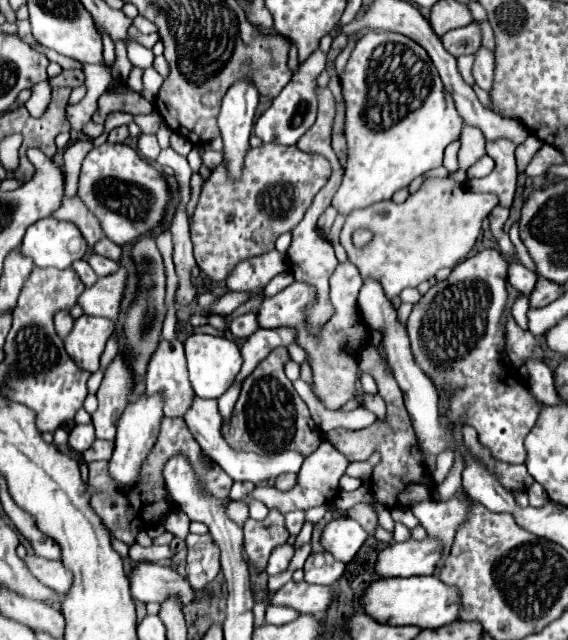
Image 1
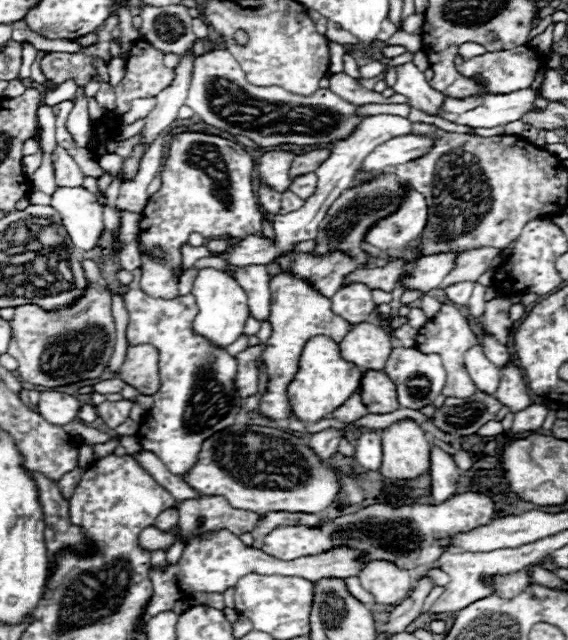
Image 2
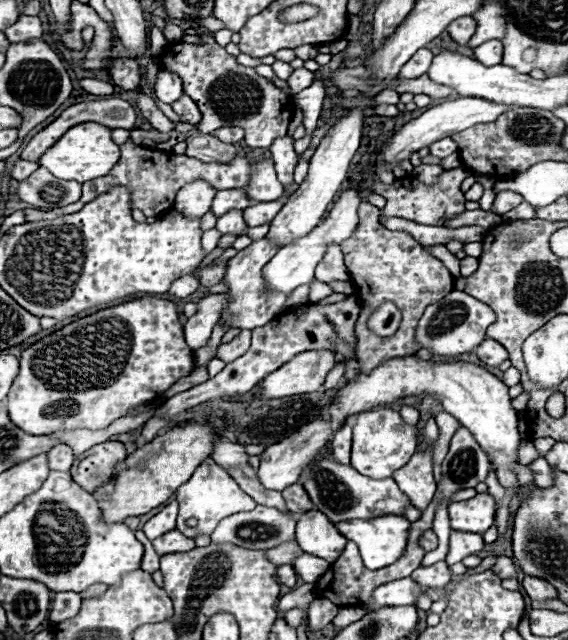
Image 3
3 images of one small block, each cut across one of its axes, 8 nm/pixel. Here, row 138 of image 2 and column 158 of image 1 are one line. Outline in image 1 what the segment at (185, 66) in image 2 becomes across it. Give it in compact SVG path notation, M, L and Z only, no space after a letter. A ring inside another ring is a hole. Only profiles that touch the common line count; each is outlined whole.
M140 134L138 136L138 150L144 158L148 160L156 160L156 156L160 154L160 146L154 134Z

